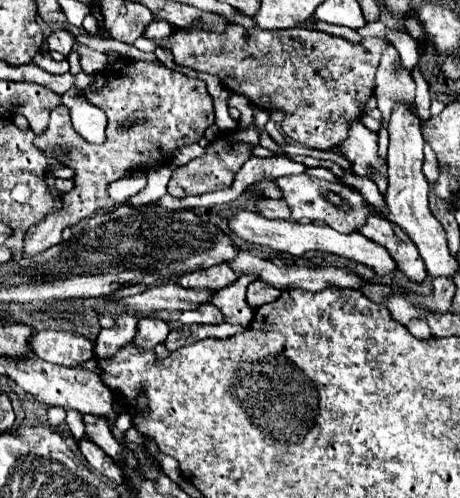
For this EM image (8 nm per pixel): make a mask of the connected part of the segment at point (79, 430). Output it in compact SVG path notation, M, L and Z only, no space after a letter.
M67 411L67 419L65 419L67 427L73 433L73 439L79 441L85 435L85 425L83 425L83 415L79 411Z

